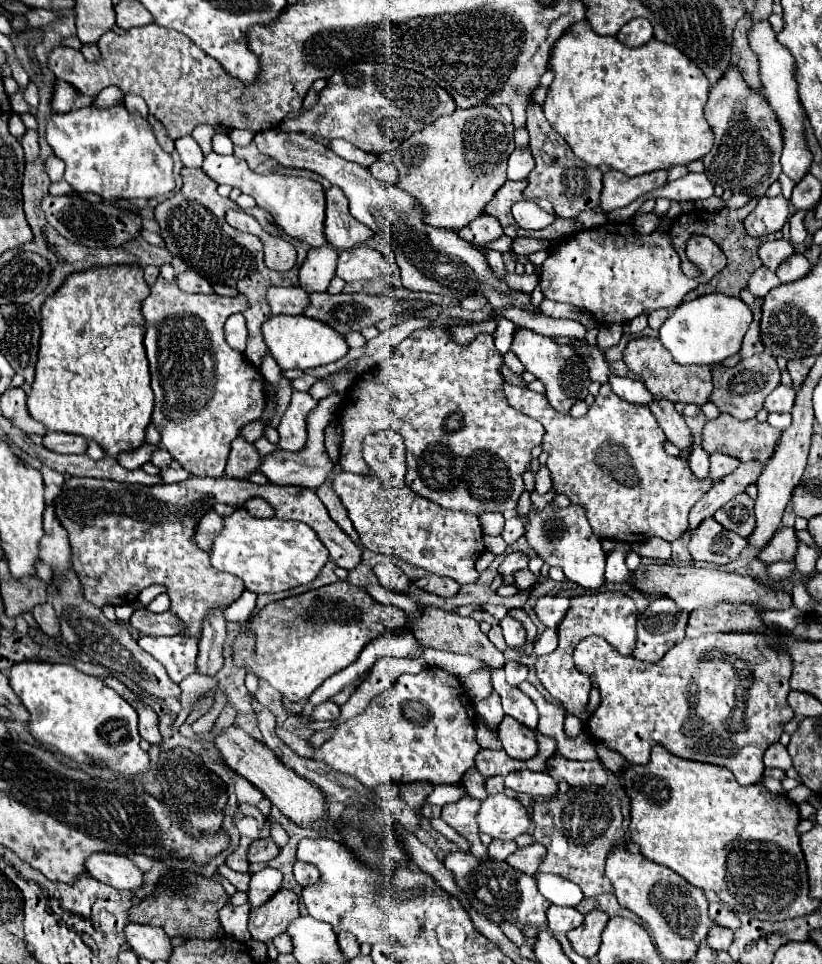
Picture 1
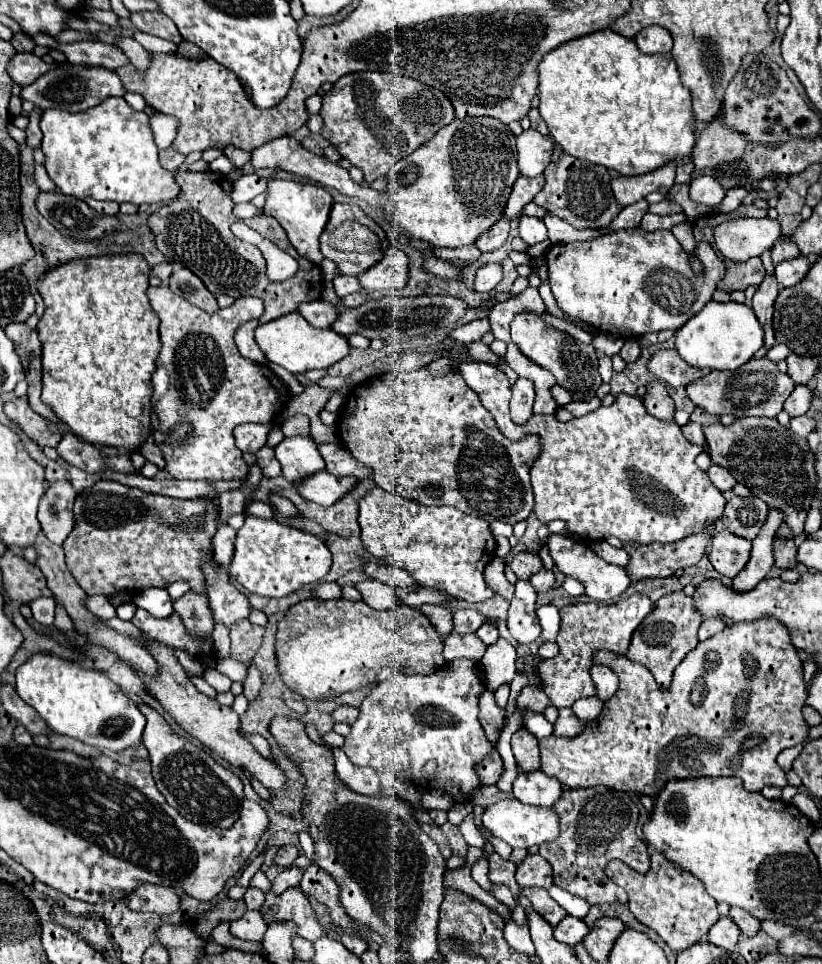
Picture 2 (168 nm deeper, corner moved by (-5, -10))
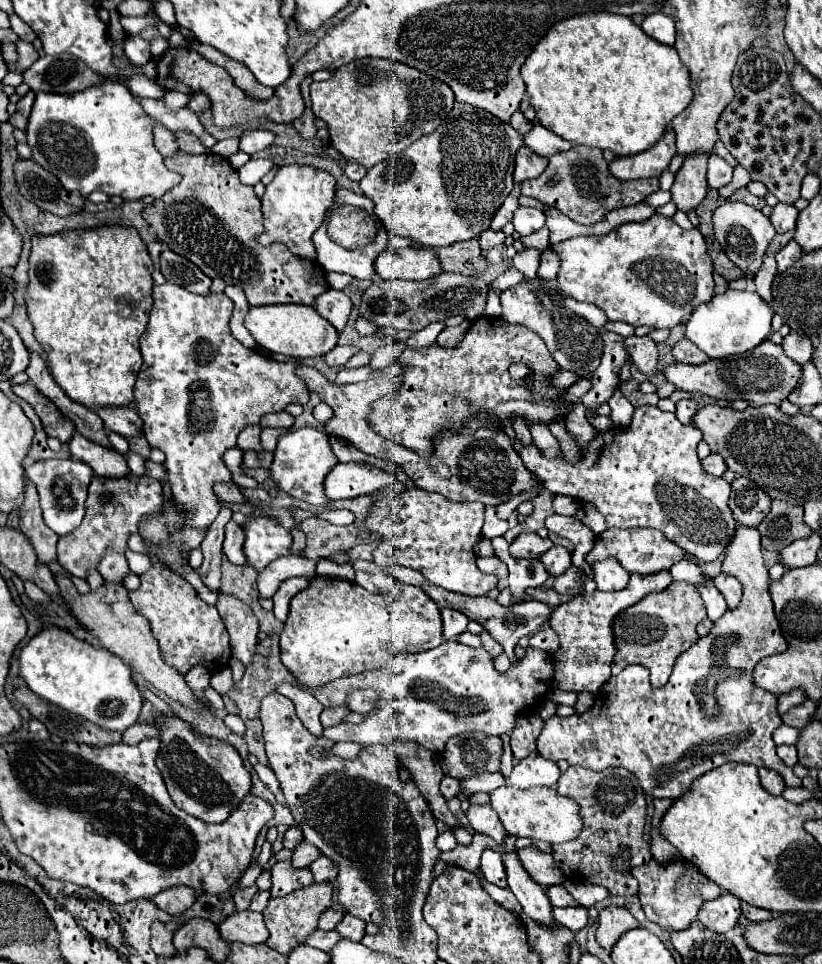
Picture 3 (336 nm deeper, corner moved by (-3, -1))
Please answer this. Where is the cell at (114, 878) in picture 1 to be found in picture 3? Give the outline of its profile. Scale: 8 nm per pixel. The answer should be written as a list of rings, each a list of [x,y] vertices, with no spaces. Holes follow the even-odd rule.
[[[179,886],[179,888],[171,888],[165,892],[159,892],[153,902],[167,914],[183,914],[187,908],[193,906],[197,894],[193,888],[189,886]]]

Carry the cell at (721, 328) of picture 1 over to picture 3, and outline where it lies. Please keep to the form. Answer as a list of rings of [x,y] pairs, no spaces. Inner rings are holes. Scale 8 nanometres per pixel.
[[[727,290],[721,296],[713,296],[711,302],[701,304],[687,322],[687,338],[695,342],[709,358],[727,358],[733,354],[743,354],[767,340],[771,332],[773,310],[757,292]]]

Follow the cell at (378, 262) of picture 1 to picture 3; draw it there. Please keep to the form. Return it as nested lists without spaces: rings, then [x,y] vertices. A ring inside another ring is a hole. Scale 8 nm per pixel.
[[[409,246],[395,252],[383,250],[375,260],[375,272],[383,280],[427,280],[443,270],[431,248]]]

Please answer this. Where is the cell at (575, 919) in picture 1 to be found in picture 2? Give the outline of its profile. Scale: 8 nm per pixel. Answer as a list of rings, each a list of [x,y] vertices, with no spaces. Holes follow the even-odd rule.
[[[567,915],[557,927],[555,927],[555,939],[565,943],[565,945],[575,945],[579,941],[585,939],[585,935],[589,933],[589,927],[583,923],[583,919],[577,919],[577,917],[571,917]]]

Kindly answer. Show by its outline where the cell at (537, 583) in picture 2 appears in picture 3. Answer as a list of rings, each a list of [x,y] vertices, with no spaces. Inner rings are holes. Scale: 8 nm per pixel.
[[[553,546],[549,548],[543,556],[541,556],[541,562],[545,564],[547,572],[555,578],[555,576],[561,576],[569,564],[571,564],[571,550],[569,548],[563,548],[563,546]]]

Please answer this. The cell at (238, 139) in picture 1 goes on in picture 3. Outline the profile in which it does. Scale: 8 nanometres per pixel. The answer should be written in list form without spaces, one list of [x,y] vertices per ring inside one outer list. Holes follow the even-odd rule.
[[[225,138],[225,140],[219,140],[219,142],[211,148],[211,152],[221,154],[221,156],[225,156],[225,158],[229,158],[231,154],[235,154],[237,150],[239,150],[239,140],[237,140],[237,138]]]

